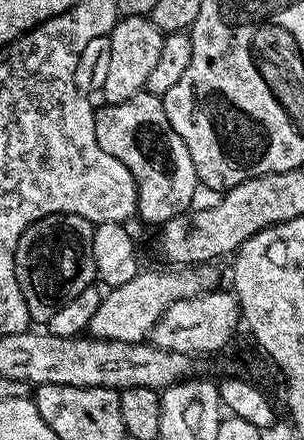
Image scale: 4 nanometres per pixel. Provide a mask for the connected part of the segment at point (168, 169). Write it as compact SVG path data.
M140 93L132 96L132 100L124 100L115 106L102 104L94 111L94 127L96 140L108 156L116 156L128 172L132 172L132 180L138 189L139 219L151 222L154 228L161 227L163 222L172 220L177 214L185 214L191 209L192 192L199 184L198 173L192 164L192 156L188 156L188 148L184 148L184 140L168 124L168 116L164 112L164 104L157 94Z

